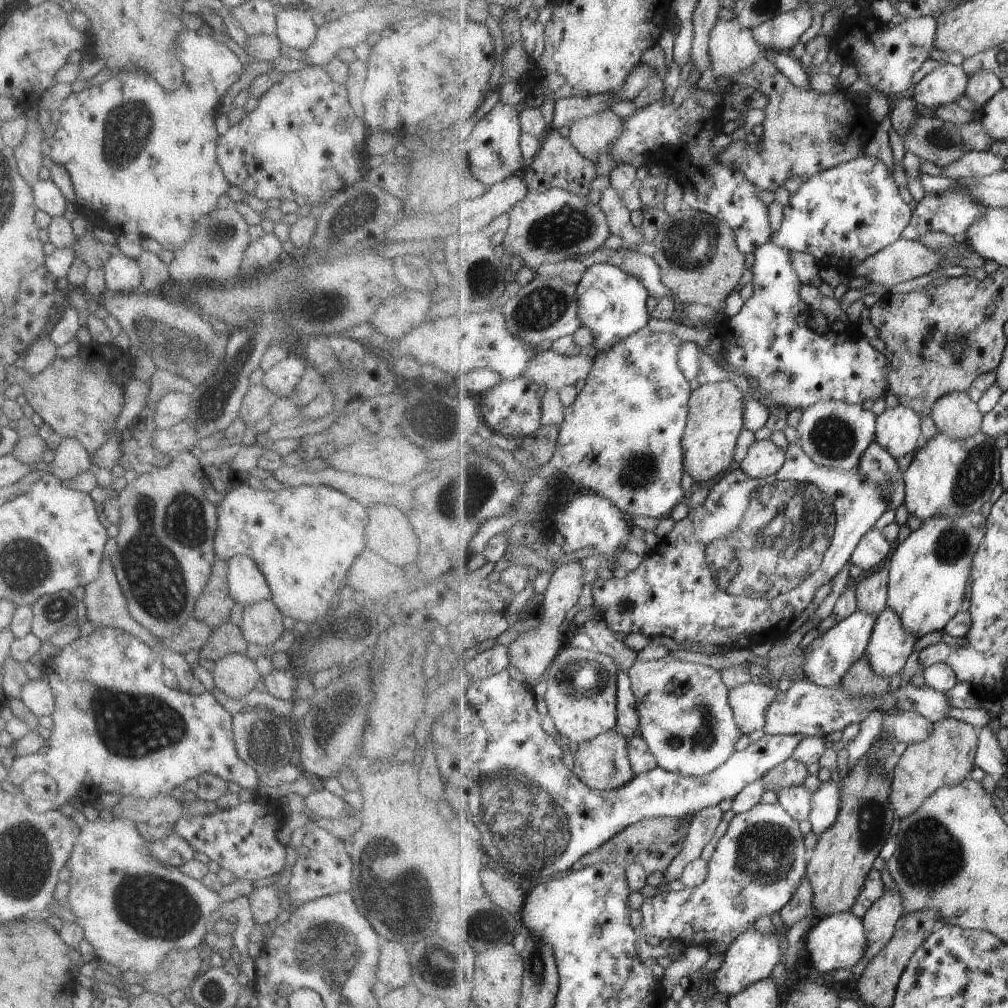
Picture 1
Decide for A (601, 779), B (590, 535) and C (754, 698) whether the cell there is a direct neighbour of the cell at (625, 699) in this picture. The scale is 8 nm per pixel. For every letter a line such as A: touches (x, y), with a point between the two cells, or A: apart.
A: touches (621, 734)
B: apart
C: apart

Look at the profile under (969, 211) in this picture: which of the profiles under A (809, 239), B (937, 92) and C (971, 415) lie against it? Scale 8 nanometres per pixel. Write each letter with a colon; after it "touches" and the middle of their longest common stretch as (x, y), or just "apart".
A: touches (908, 223)
B: apart
C: apart

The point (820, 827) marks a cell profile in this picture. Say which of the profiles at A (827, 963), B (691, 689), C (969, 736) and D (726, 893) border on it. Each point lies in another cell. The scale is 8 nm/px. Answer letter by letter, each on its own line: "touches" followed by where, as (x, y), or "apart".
A: touches (833, 914)
B: apart
C: touches (889, 797)
D: touches (807, 865)

